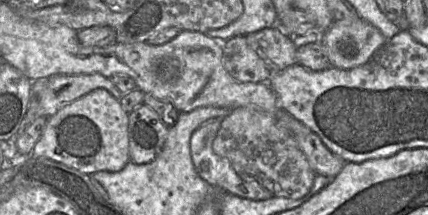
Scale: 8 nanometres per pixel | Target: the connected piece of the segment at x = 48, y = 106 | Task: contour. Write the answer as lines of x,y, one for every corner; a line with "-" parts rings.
98,74
54,75
49,77
41,93
37,116
49,118
65,105
96,89
106,90
118,101
123,96
111,79

